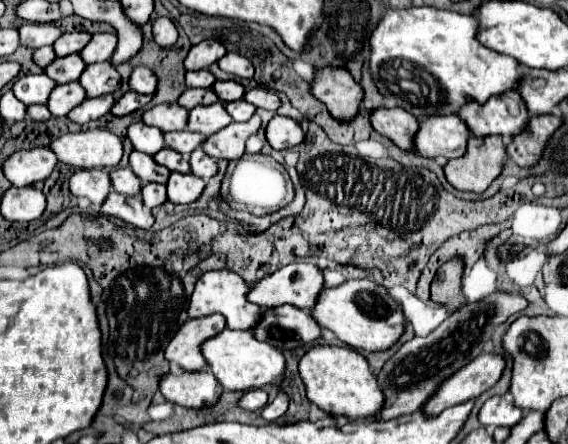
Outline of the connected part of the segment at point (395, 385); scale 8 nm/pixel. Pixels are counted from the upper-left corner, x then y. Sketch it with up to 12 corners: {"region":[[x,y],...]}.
{"region":[[521,293],[465,303],[379,373],[377,421],[419,411],[527,309]]}

